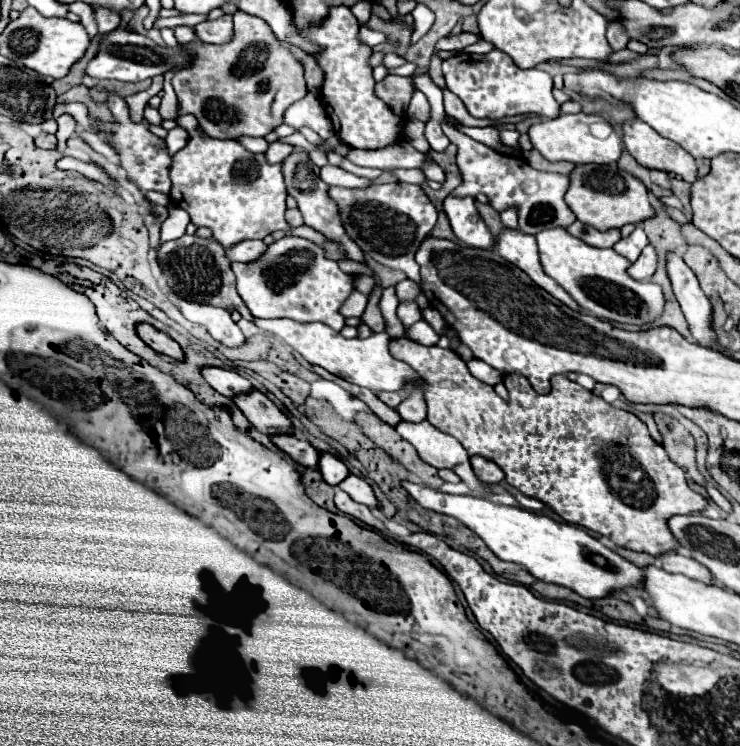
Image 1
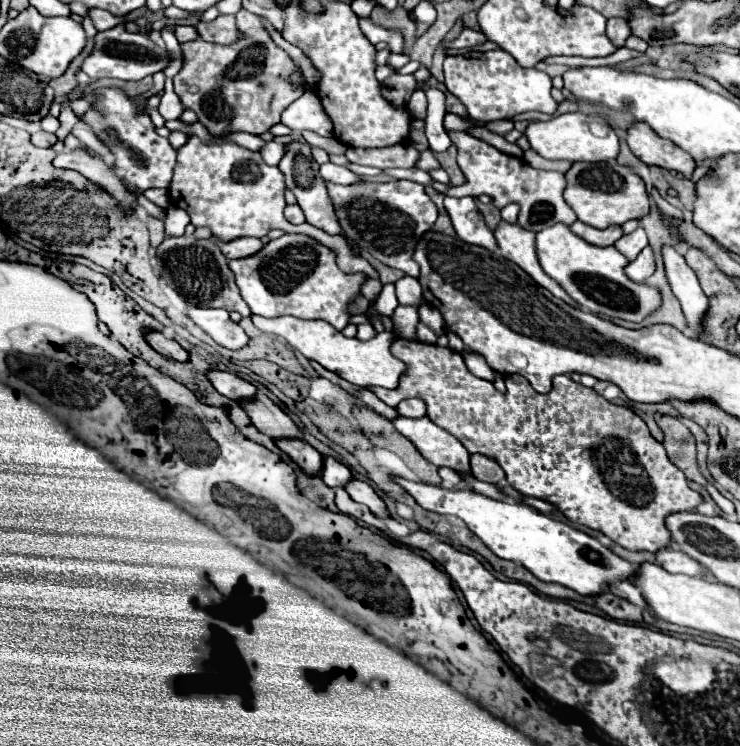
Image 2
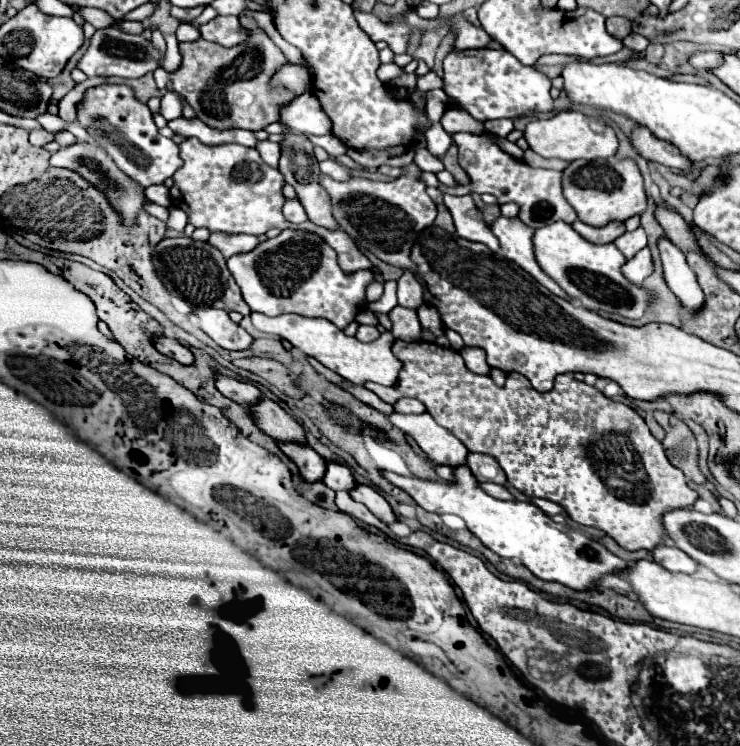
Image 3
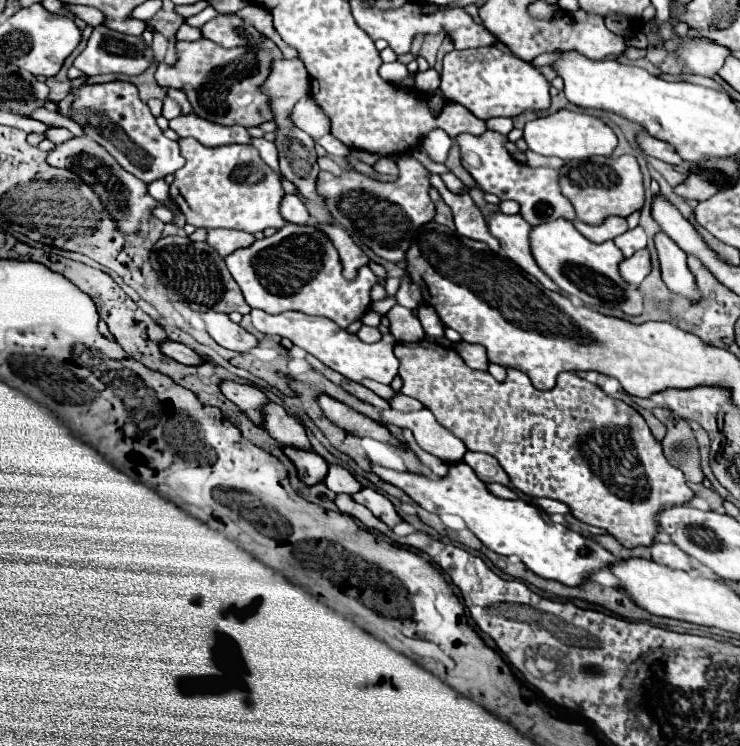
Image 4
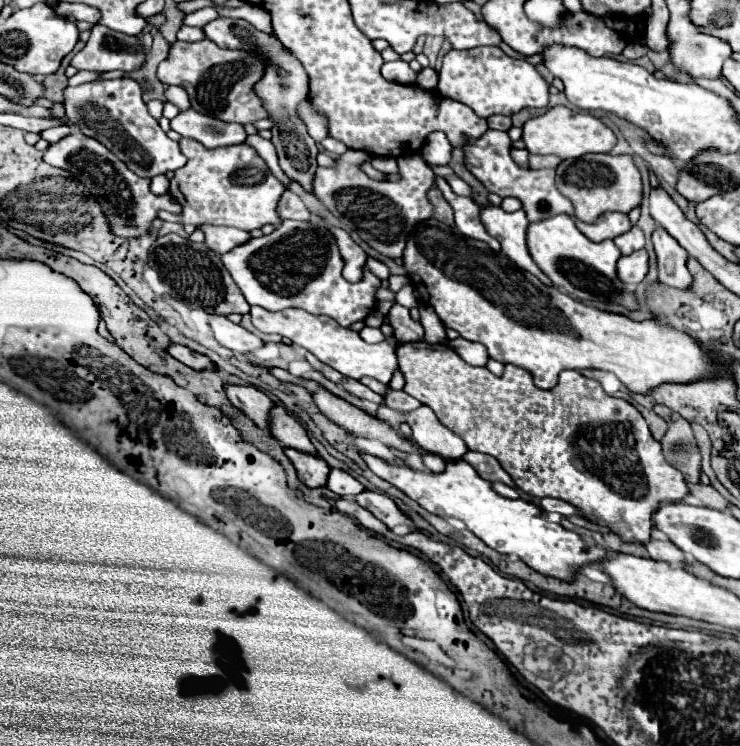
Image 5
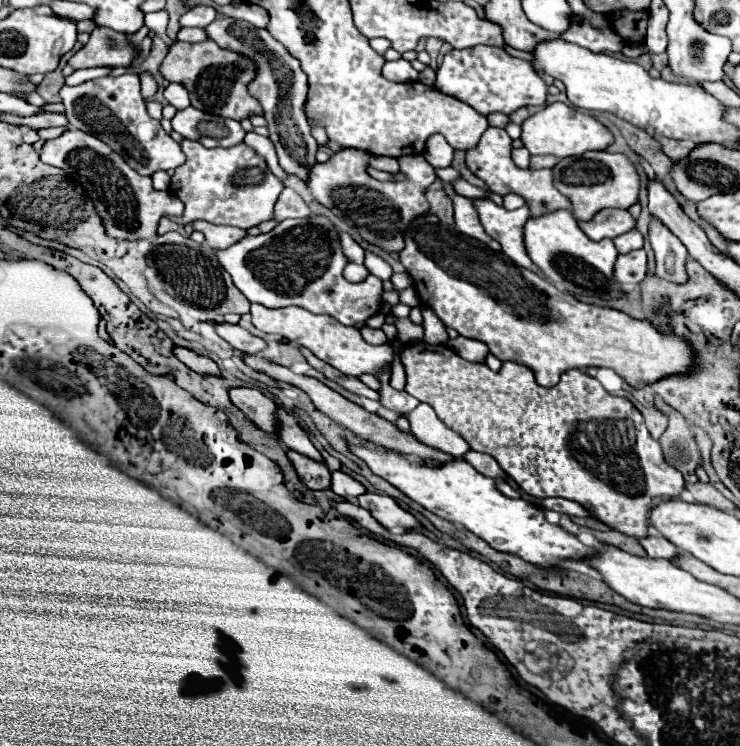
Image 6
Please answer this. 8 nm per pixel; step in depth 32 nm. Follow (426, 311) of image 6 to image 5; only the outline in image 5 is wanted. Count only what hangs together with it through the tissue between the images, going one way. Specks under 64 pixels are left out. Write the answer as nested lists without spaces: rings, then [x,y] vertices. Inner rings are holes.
[[[422,304],[420,306],[420,324],[426,330],[424,340],[429,344],[440,344],[446,340],[446,328],[442,324],[442,320],[436,316],[434,308]]]

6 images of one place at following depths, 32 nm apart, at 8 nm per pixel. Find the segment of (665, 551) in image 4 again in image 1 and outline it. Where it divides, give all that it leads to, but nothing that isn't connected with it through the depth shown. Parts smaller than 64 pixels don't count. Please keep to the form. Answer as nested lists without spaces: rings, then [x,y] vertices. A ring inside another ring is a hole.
[[[664,552],[664,556],[656,558],[656,564],[672,574],[684,574],[688,578],[694,578],[694,580],[700,580],[706,584],[714,584],[708,568],[704,568],[702,564],[698,564],[696,560],[692,560],[688,556],[682,556],[680,552]]]

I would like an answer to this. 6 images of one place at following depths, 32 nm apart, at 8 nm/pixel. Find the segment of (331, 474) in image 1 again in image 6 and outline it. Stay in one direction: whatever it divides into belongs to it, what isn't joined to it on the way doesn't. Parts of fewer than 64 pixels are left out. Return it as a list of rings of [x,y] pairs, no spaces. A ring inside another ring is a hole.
[[[332,472],[332,486],[330,486],[332,492],[336,492],[338,496],[346,498],[346,500],[352,500],[352,498],[358,498],[360,494],[366,492],[366,488],[354,480],[352,476],[344,474],[344,472]]]

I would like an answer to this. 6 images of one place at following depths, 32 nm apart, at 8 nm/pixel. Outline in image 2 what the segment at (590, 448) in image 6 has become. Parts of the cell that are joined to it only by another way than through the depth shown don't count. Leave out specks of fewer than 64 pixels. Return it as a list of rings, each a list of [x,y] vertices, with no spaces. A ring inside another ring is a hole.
[[[396,338],[390,350],[406,364],[406,372],[396,390],[372,388],[382,402],[394,406],[396,400],[418,396],[428,406],[428,416],[456,436],[470,454],[478,452],[494,458],[506,472],[508,484],[518,492],[552,502],[568,520],[604,532],[626,550],[656,552],[668,546],[670,532],[664,526],[664,518],[670,512],[690,512],[702,500],[700,494],[686,484],[684,472],[668,460],[664,446],[652,438],[646,422],[638,414],[626,406],[608,402],[594,388],[574,382],[570,374],[556,376],[548,394],[538,394],[524,376],[508,374],[506,392],[498,392],[490,380],[474,376],[466,368],[464,358],[450,348]]]

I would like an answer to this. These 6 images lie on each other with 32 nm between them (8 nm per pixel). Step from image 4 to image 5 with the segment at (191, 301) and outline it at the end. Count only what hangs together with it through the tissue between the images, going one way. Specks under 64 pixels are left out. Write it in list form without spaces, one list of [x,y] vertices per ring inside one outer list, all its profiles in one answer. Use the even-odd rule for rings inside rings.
[[[154,244],[148,262],[158,272],[162,284],[170,288],[170,296],[190,304],[192,308],[206,310],[210,314],[250,312],[250,304],[236,288],[234,280],[228,276],[228,270],[222,266],[220,256],[214,250],[210,250],[206,244]]]

